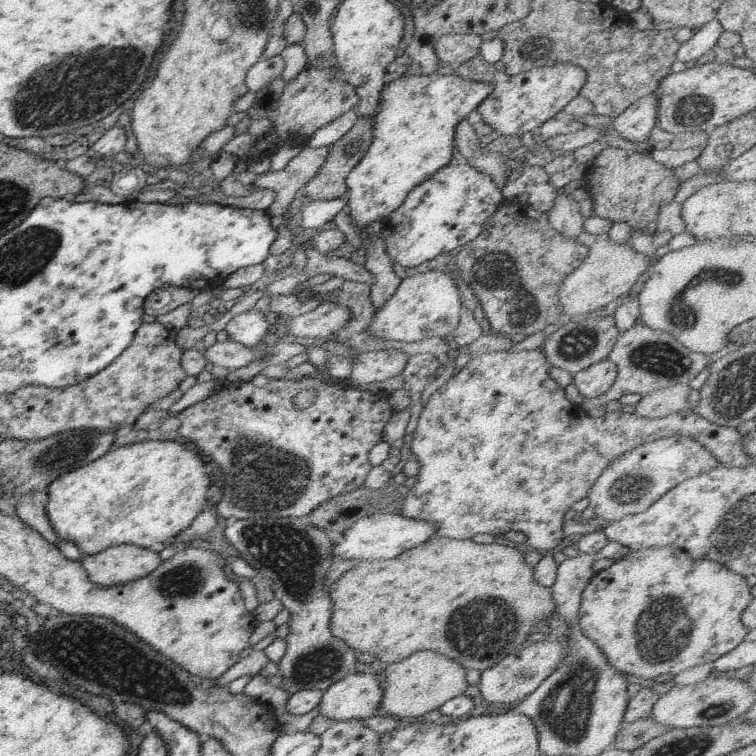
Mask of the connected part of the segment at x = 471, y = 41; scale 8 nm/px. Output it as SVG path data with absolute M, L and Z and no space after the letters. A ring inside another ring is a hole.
M474 33L444 35L434 44L441 65L463 64L478 56L482 37Z

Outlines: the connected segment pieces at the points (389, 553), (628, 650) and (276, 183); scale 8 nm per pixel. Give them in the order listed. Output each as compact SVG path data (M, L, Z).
M380 513L374 516L367 516L356 520L342 536L342 540L332 546L330 554L334 556L334 561L338 560L384 560L384 558L394 558L418 544L422 544L424 540L428 540L430 536L439 536L436 534L438 526L426 522L426 520L412 520L406 518L402 514L397 513Z
M650 546L650 548L642 548L640 551L630 551L621 559L616 560L609 568L601 570L590 579L588 586L582 592L582 604L580 604L580 628L584 632L584 636L588 636L592 642L598 644L598 648L602 650L602 654L606 656L606 660L620 672L628 674L628 676L636 676L636 678L657 678L670 672L677 675L682 671L714 662L717 658L724 656L727 652L734 650L743 640L749 629L742 622L742 611L750 604L752 597L752 586L746 582L746 578L730 571L726 566L718 561L702 559L693 560L693 557L676 546Z
M307 144L292 160L285 162L283 168L276 169L253 183L257 187L269 188L280 194L278 202L267 210L271 216L287 214L288 206L298 190L321 171L329 154L329 148L312 148Z

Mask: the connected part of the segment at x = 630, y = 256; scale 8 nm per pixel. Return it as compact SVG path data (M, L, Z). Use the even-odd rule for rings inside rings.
M608 232L596 235L585 234L577 237L576 240L580 246L588 248L588 254L582 260L582 252L580 252L580 265L558 288L560 304L564 308L564 315L568 317L600 313L610 302L631 293L642 274L655 265L652 258L636 251L629 242L612 241Z

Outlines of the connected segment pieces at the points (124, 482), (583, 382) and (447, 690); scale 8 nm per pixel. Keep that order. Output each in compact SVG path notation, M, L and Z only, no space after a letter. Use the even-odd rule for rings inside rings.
M151 436L144 442L111 448L102 458L56 478L46 492L44 510L57 536L78 546L81 554L86 556L120 544L149 549L154 544L179 539L182 530L188 528L190 522L206 508L207 491L213 485L206 470L204 456L186 441L157 440Z
M604 359L592 366L577 372L573 377L578 392L584 398L602 396L612 388L618 378L618 368L610 359Z
M433 650L415 652L402 662L387 664L384 679L384 698L381 709L398 718L420 718L432 710L438 710L448 700L464 694L468 688L467 669L456 660Z

